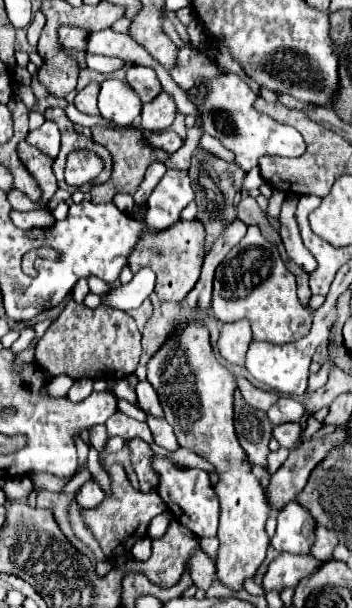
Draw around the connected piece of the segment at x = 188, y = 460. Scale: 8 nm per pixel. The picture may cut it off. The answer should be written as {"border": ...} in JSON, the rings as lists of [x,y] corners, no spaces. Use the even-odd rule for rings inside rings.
{"border":[[[153,444],[151,448],[155,454],[168,458],[177,466],[186,468],[197,467],[216,475],[215,467],[211,463],[185,448],[180,447],[177,451],[171,453],[156,444]]]}

